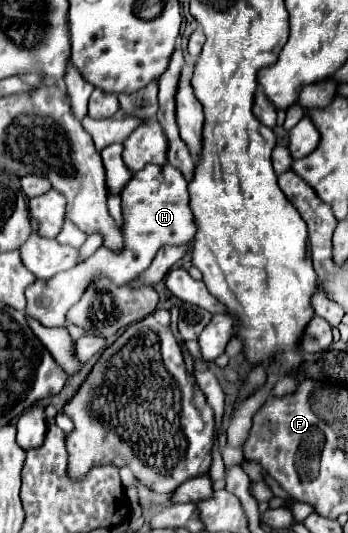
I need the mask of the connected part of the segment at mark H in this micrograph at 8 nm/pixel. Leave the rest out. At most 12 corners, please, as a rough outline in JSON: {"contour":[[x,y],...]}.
{"contour":[[147,164],[121,190],[123,246],[35,280],[25,314],[63,326],[91,282],[127,284],[195,236],[187,180]]}

